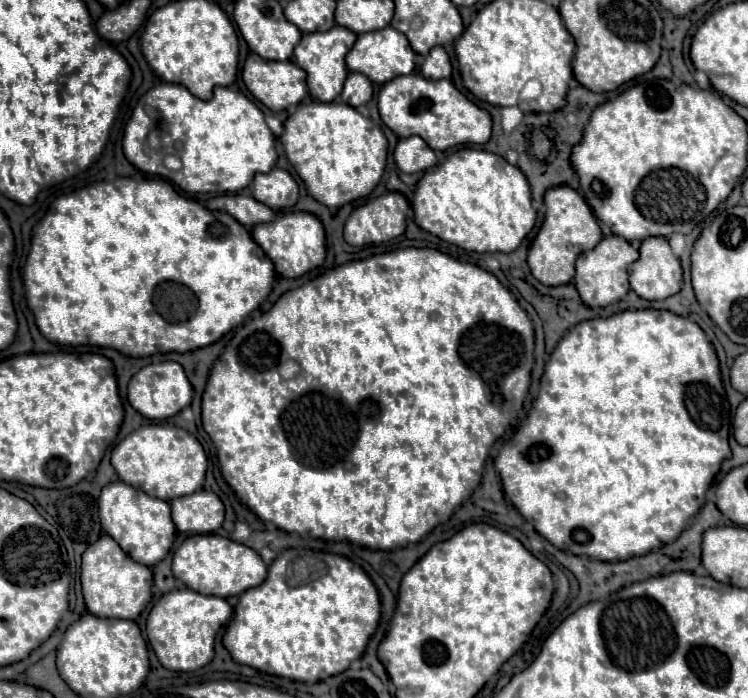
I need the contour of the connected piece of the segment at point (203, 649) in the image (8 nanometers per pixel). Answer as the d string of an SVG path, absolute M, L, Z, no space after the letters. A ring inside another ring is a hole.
M181 588L163 594L147 618L147 638L167 670L193 672L207 666L215 654L215 636L227 620L231 620L233 608L225 598L205 596L191 588Z

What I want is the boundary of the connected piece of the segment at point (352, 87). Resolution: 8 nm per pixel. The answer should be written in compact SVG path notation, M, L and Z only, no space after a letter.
M351 72L345 80L343 92L341 92L341 102L357 108L361 104L367 104L373 96L373 84L365 74Z

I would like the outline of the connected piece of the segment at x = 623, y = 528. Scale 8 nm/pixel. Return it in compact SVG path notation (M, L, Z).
M625 310L609 318L579 322L577 326L573 326L573 332L569 330L561 338L549 362L545 364L539 396L535 398L527 424L521 426L519 432L503 446L503 450L495 460L495 468L501 476L501 484L507 498L513 502L519 514L525 520L529 520L535 526L535 530L543 538L547 538L555 548L571 550L573 554L585 554L589 558L607 562L627 560L633 556L643 556L675 540L685 530L685 526L697 516L697 512L705 504L705 494L715 474L719 472L721 462L731 456L729 428L731 428L729 402L723 390L719 360L701 326L667 310Z

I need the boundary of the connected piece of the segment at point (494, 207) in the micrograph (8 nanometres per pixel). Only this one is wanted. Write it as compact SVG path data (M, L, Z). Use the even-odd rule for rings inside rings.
M461 148L453 152L443 164L423 174L415 190L413 214L423 230L469 252L513 252L535 226L531 190L523 172L509 164L503 156L477 148Z

